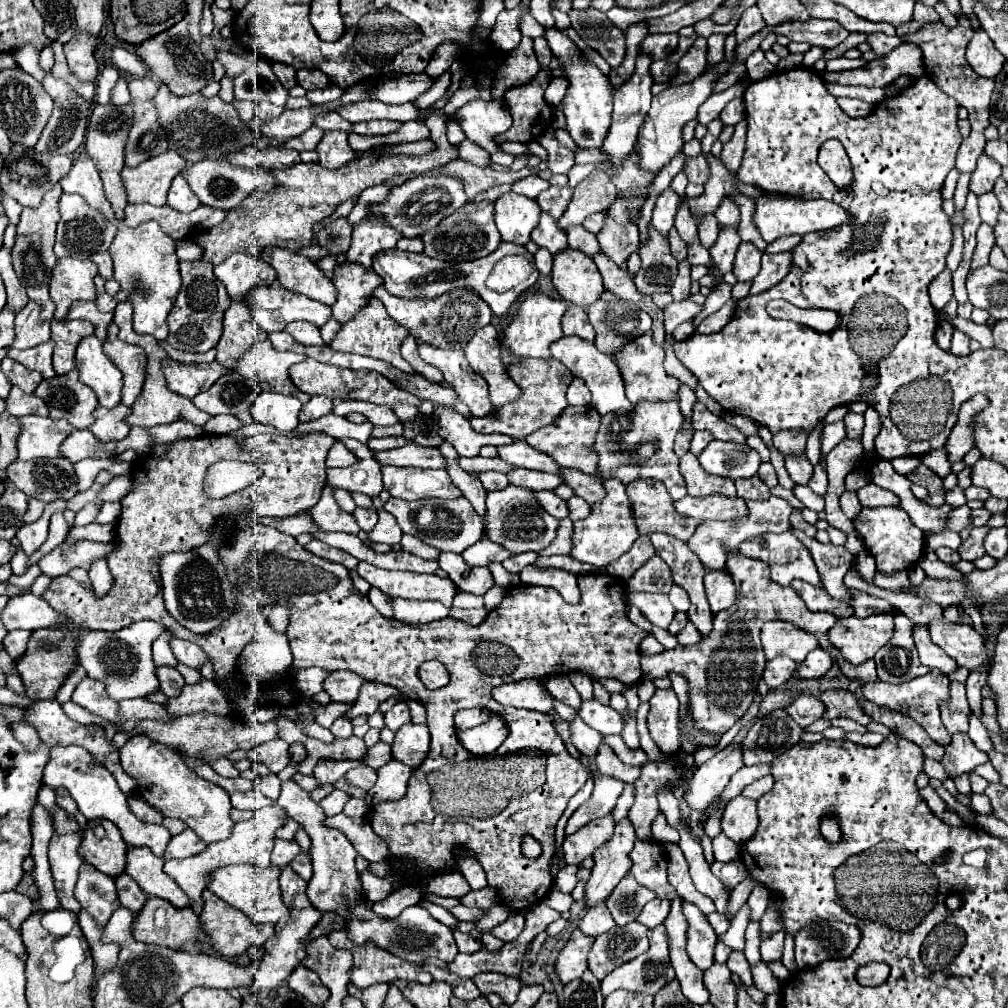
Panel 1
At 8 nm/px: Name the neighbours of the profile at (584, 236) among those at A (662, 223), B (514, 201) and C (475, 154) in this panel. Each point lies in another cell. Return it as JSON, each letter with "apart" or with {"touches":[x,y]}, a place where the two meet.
{"A":"apart","B":"apart","C":"apart"}

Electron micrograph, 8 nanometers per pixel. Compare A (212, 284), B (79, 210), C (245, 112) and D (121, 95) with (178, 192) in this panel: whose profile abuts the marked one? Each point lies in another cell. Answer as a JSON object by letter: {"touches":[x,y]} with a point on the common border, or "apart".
{"A":"apart","B":"apart","C":"apart","D":"apart"}

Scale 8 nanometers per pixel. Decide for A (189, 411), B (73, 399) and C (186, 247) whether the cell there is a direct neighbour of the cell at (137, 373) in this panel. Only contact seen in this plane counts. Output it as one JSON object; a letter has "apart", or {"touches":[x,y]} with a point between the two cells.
{"A":{"touches":[145,356]},"B":"apart","C":"apart"}

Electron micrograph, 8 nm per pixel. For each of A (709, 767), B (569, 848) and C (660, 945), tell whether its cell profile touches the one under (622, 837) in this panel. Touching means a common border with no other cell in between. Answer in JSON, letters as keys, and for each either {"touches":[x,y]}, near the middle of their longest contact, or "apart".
{"A":"apart","B":{"touches":[604,843]},"C":"apart"}

